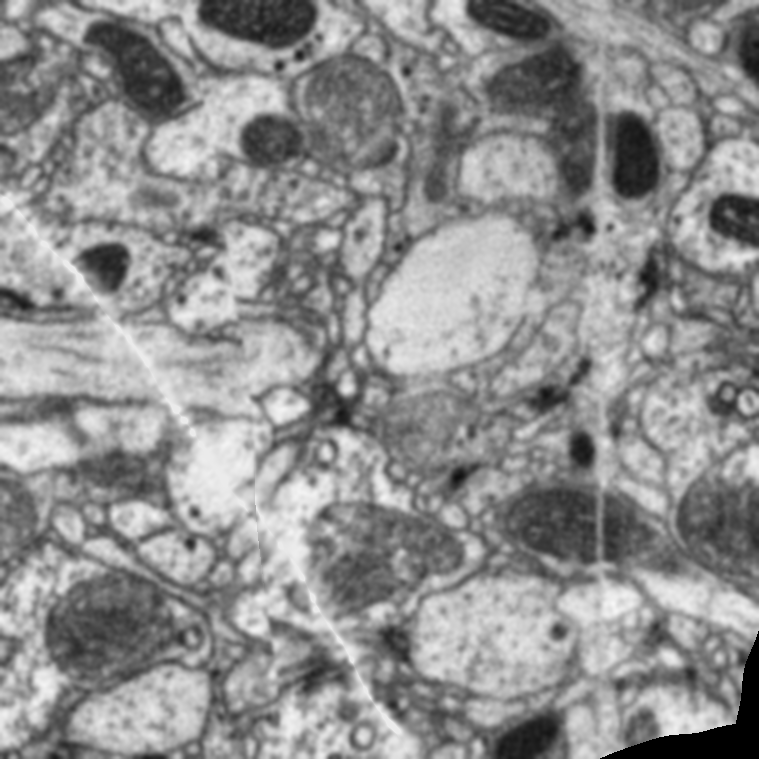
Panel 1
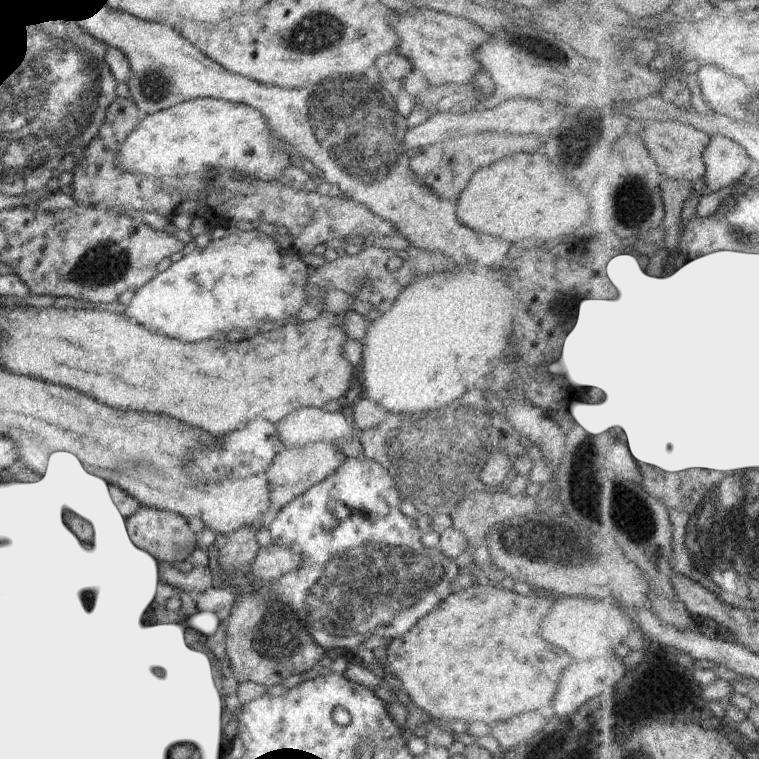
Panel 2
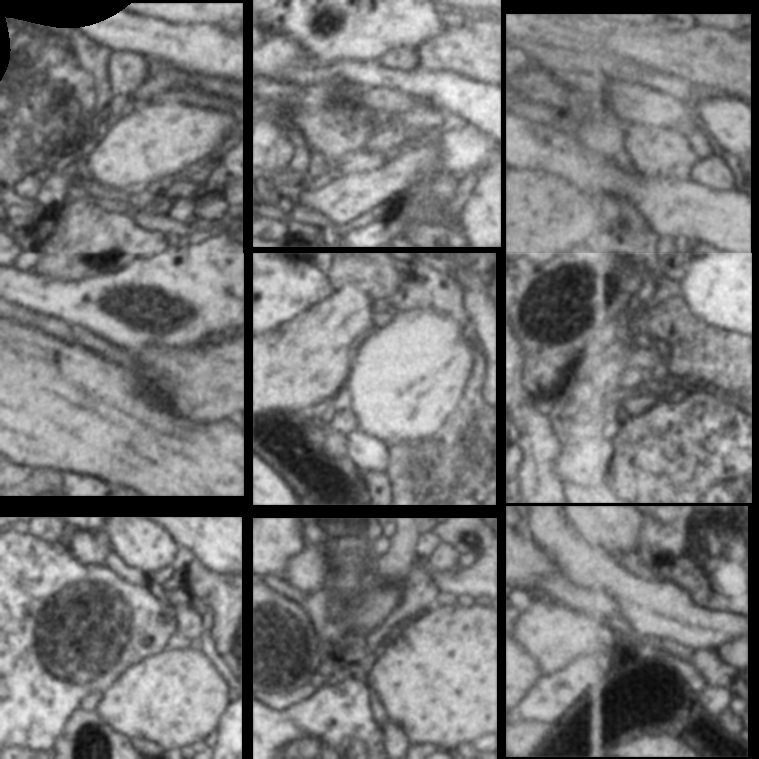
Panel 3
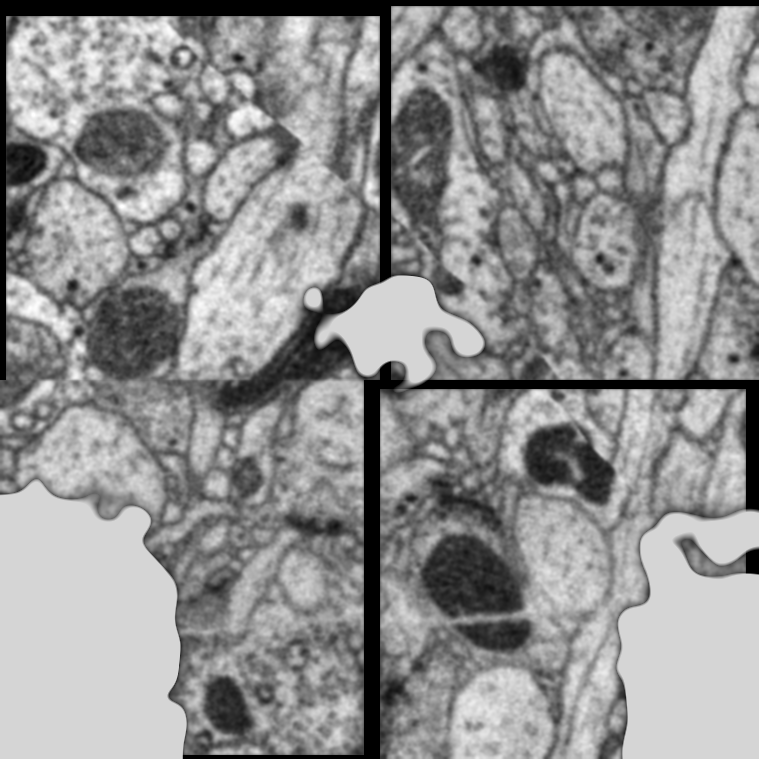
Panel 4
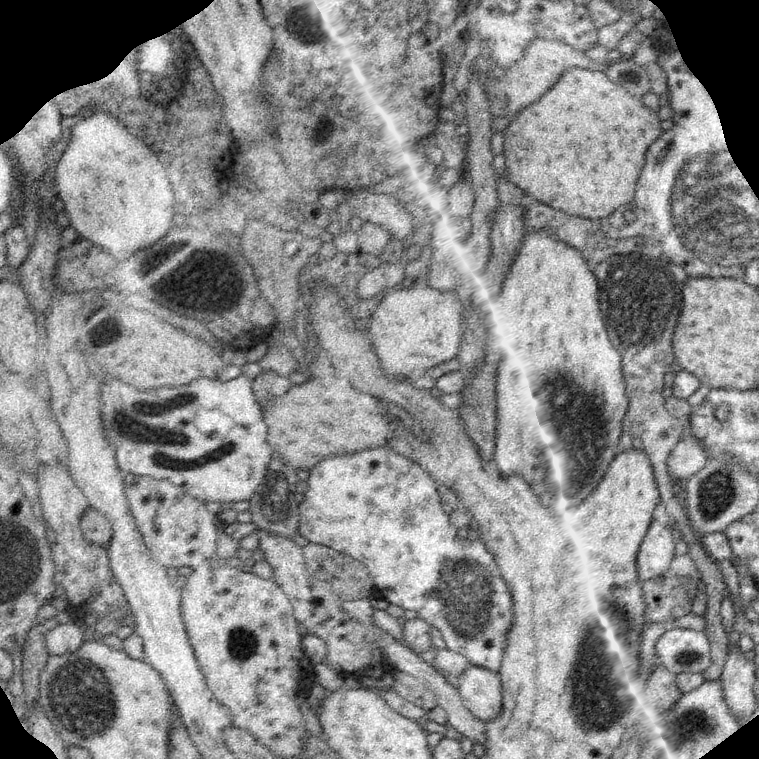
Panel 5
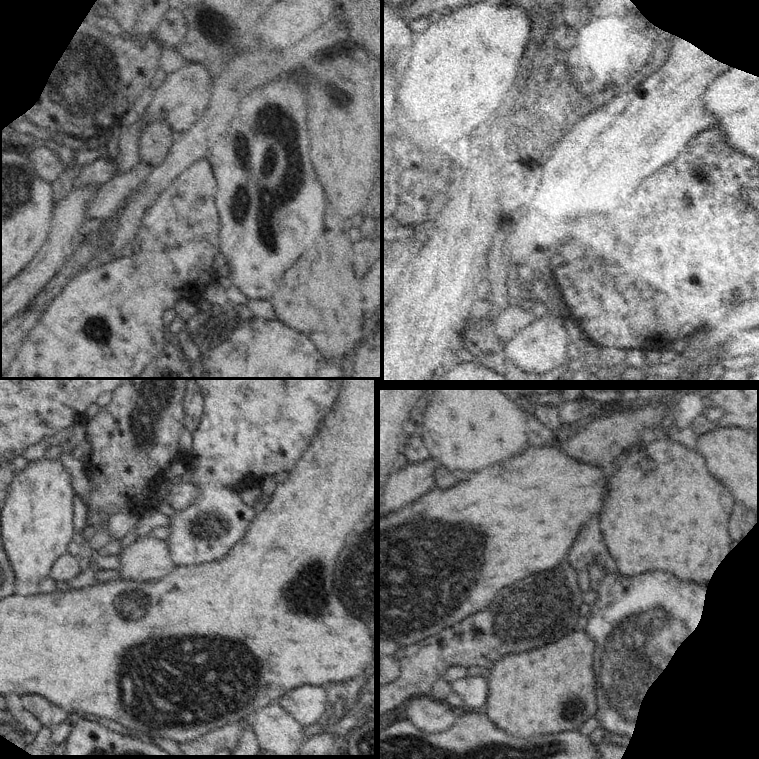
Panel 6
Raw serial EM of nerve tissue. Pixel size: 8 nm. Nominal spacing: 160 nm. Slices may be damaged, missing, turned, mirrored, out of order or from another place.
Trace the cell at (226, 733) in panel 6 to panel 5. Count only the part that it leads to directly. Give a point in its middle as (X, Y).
(663, 692)

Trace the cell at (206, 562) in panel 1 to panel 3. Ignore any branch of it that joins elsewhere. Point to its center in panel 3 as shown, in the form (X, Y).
(140, 543)

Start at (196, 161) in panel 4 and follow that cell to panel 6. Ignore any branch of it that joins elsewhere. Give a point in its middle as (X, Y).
(430, 716)

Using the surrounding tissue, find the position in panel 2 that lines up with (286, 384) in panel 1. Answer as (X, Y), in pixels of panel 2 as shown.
(292, 402)

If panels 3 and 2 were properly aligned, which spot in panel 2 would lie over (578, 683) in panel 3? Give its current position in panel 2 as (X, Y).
(589, 686)

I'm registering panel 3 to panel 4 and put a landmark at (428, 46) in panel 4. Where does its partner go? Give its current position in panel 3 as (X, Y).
(49, 291)

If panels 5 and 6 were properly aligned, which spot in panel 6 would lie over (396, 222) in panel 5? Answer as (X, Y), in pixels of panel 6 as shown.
(543, 332)

